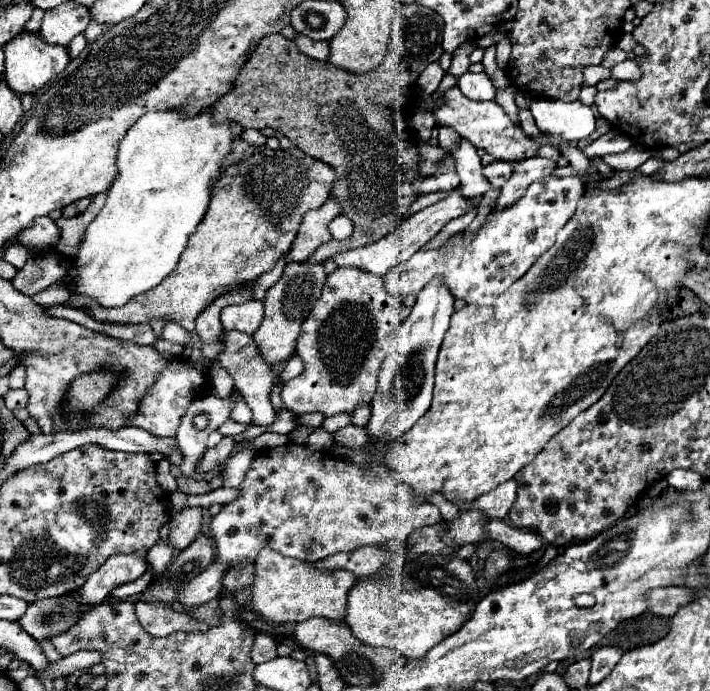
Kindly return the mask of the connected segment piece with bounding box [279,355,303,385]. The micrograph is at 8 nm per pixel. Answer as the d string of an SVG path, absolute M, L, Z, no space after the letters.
M295 355L293 359L289 359L287 363L285 363L285 367L283 367L283 371L281 371L281 385L283 383L287 383L289 379L293 379L293 377L297 377L299 373L303 371L303 363L301 363L301 359Z

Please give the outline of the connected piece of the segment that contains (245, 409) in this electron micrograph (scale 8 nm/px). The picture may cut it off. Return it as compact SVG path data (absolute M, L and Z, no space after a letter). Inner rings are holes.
M241 395L235 399L233 411L231 411L231 419L239 421L239 423L251 423L251 411L249 411L249 405L243 401Z

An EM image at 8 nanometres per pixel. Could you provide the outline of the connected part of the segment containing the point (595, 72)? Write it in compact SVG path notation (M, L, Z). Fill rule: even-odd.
M597 65L597 67L585 67L583 75L585 75L585 85L597 85L599 81L611 77L611 69L605 69L601 65Z

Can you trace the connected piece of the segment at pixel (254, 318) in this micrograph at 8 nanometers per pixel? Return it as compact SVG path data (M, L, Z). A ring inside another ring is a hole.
M245 301L241 305L227 305L221 311L221 323L225 331L241 331L253 335L263 319L263 303L261 301Z

